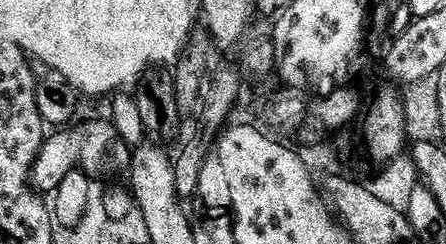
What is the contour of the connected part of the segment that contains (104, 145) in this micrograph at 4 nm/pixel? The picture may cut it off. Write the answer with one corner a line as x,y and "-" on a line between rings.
109,121
86,122
75,130
63,129
54,132
42,143
39,156
42,162
35,159
34,165
38,167
38,185
34,190
38,192
53,192
58,189
60,180
72,170
79,169
91,179
106,178
109,174
118,174
127,169
132,161
131,149
120,141
113,125

